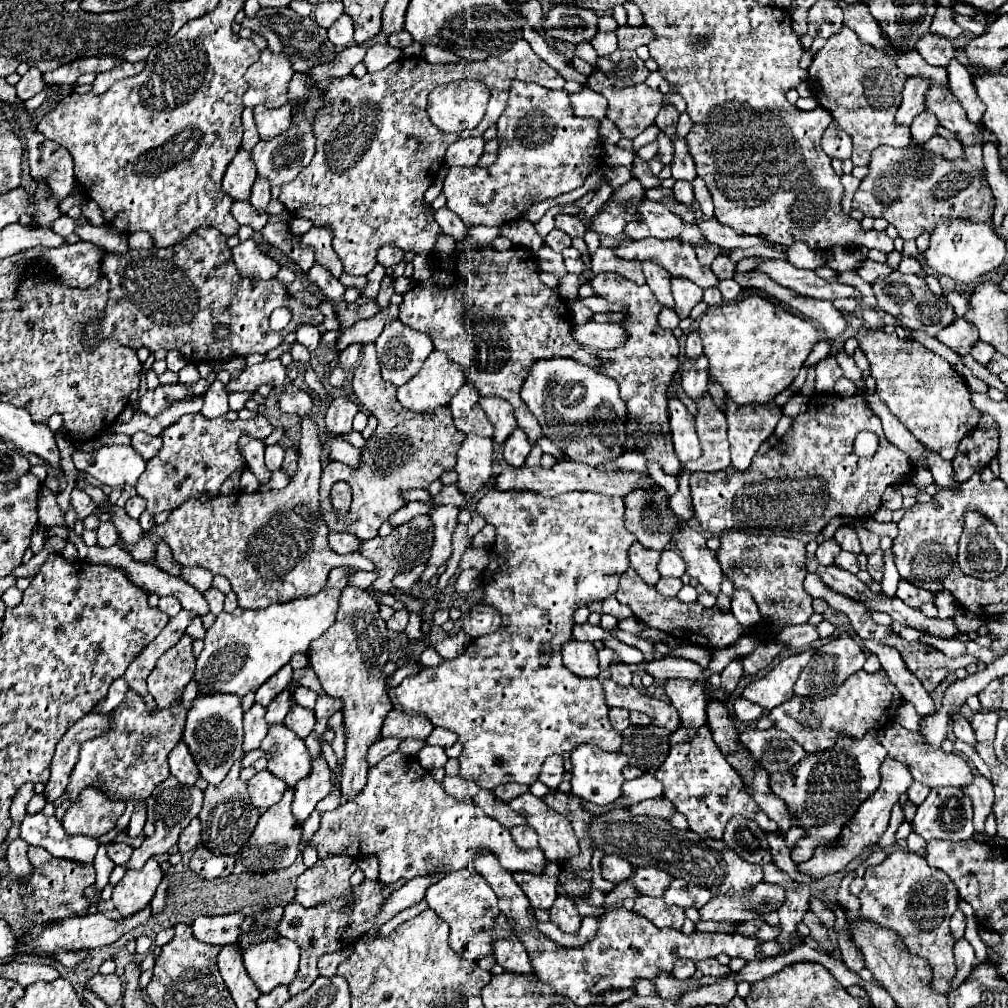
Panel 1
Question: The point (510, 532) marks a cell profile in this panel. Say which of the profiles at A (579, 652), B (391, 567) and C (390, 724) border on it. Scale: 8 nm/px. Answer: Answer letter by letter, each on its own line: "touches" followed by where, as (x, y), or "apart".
A: touches (567, 667)
B: apart
C: touches (420, 715)

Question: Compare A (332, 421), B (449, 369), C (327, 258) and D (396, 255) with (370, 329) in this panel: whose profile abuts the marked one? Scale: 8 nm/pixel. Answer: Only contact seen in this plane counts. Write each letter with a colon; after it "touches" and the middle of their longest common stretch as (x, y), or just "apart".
A: apart
B: apart
C: apart
D: apart

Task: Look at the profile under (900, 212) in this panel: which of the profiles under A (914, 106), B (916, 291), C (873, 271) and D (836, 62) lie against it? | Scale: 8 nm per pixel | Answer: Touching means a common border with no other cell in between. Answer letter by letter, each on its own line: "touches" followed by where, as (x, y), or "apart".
A: apart
B: apart
C: apart
D: touches (889, 146)

